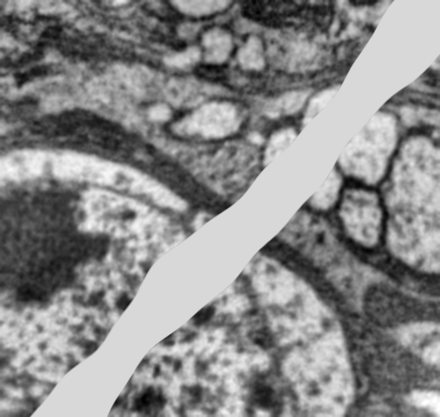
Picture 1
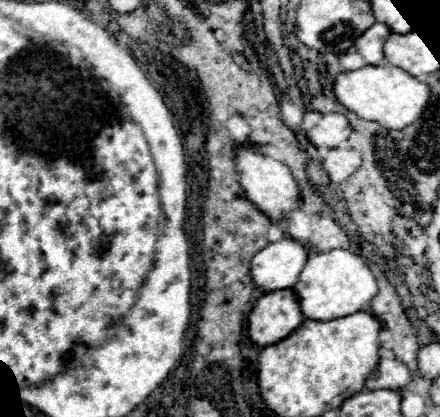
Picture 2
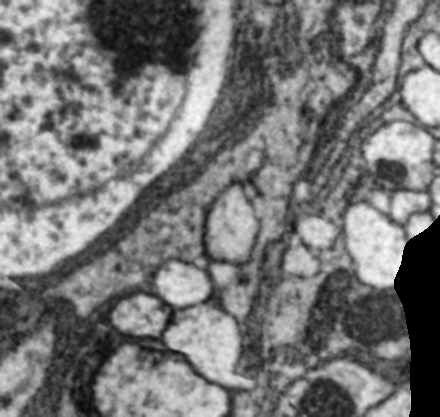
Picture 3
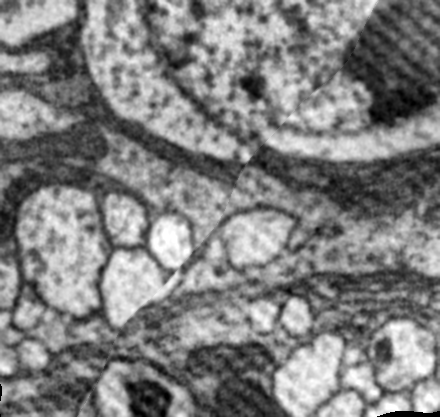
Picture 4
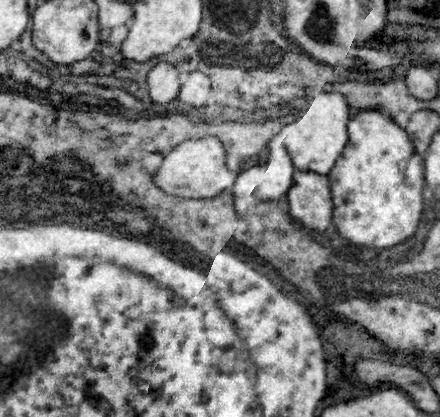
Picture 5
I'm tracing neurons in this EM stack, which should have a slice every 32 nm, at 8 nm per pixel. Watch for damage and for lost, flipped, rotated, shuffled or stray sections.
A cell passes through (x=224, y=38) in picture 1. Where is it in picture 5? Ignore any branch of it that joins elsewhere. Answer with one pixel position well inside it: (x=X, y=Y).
(x=164, y=82)

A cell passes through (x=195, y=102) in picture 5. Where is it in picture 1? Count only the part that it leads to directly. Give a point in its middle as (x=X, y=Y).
(x=251, y=57)

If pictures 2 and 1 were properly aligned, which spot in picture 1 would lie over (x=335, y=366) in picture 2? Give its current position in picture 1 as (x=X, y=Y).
(x=433, y=189)

